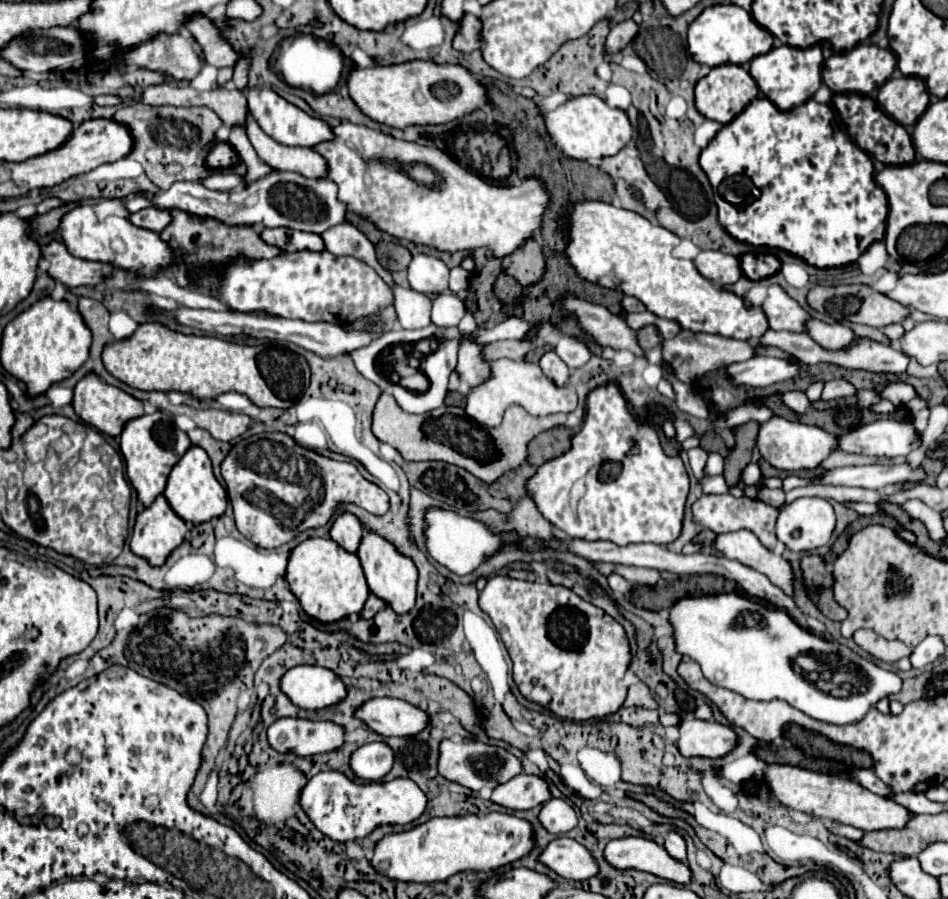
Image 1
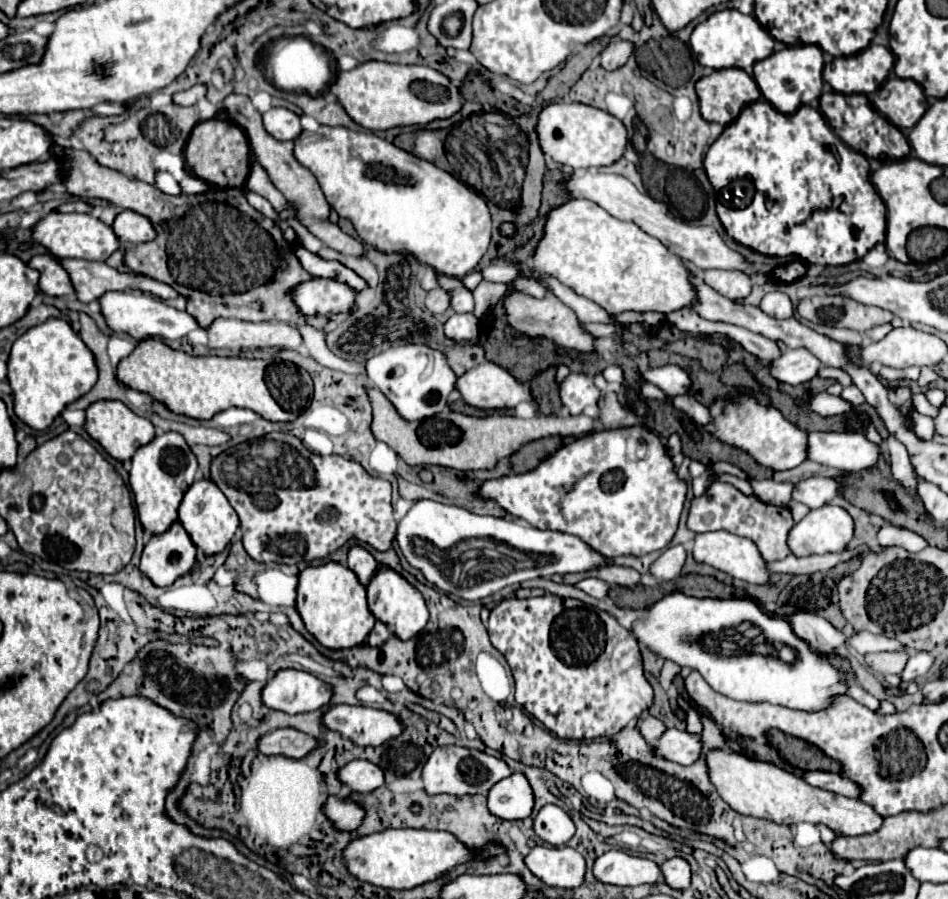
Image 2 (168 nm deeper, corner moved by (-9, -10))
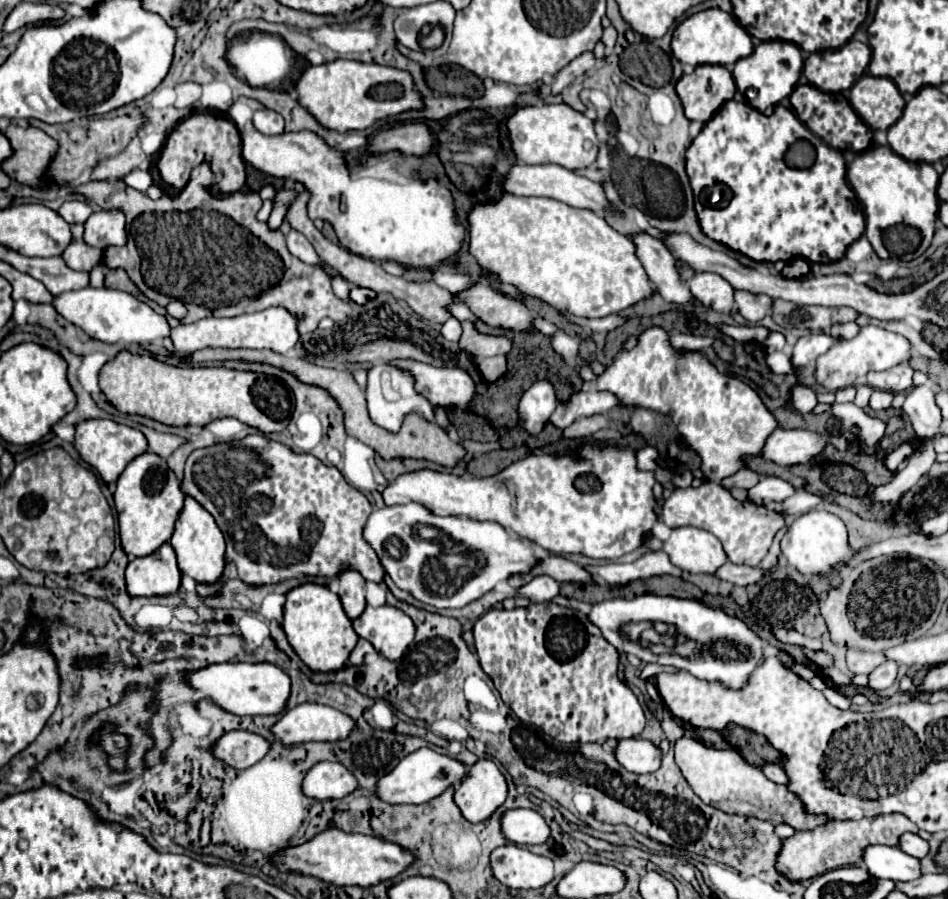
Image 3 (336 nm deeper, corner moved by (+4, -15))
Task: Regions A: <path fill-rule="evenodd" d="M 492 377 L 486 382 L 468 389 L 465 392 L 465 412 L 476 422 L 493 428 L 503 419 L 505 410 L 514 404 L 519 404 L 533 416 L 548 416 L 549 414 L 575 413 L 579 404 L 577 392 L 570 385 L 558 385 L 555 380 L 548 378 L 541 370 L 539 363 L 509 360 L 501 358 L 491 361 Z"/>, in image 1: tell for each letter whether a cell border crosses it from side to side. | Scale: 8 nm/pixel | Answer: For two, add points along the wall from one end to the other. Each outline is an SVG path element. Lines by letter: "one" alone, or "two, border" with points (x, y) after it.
A: one

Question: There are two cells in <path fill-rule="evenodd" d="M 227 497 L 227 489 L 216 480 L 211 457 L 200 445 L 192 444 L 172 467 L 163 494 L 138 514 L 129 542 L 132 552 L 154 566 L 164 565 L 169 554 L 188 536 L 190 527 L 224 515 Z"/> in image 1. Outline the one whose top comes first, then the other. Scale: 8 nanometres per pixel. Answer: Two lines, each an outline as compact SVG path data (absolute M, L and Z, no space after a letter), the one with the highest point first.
M192 444L172 467L163 496L172 510L185 520L188 526L214 521L223 516L227 505L227 489L216 480L211 457L200 445Z
M160 494L138 514L129 546L134 554L144 557L154 566L161 566L165 564L169 554L183 543L189 530L190 526L172 510L168 500Z

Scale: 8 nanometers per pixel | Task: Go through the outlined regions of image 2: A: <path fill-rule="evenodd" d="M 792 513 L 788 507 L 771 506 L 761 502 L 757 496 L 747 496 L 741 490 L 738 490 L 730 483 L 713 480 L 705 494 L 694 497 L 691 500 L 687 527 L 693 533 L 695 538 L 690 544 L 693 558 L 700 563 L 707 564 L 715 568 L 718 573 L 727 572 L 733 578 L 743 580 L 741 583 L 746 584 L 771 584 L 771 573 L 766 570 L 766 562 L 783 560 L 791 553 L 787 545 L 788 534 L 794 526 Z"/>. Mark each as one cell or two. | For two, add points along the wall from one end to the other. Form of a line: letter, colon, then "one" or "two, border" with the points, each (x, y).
A: two, border (696, 533), (725, 529), (737, 535), (747, 537), (766, 561)

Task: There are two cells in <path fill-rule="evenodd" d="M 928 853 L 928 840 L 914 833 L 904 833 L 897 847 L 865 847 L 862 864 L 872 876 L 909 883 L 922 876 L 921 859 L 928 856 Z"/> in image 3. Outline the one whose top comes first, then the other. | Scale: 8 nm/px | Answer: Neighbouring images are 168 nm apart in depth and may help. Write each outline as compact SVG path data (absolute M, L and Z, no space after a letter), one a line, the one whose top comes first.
M904 833L904 835L901 835L897 847L904 851L904 854L912 855L912 857L916 857L919 860L930 853L929 841L922 839L922 837L914 833Z
M865 847L862 864L872 876L893 882L909 883L922 876L921 860L904 854L898 847Z

